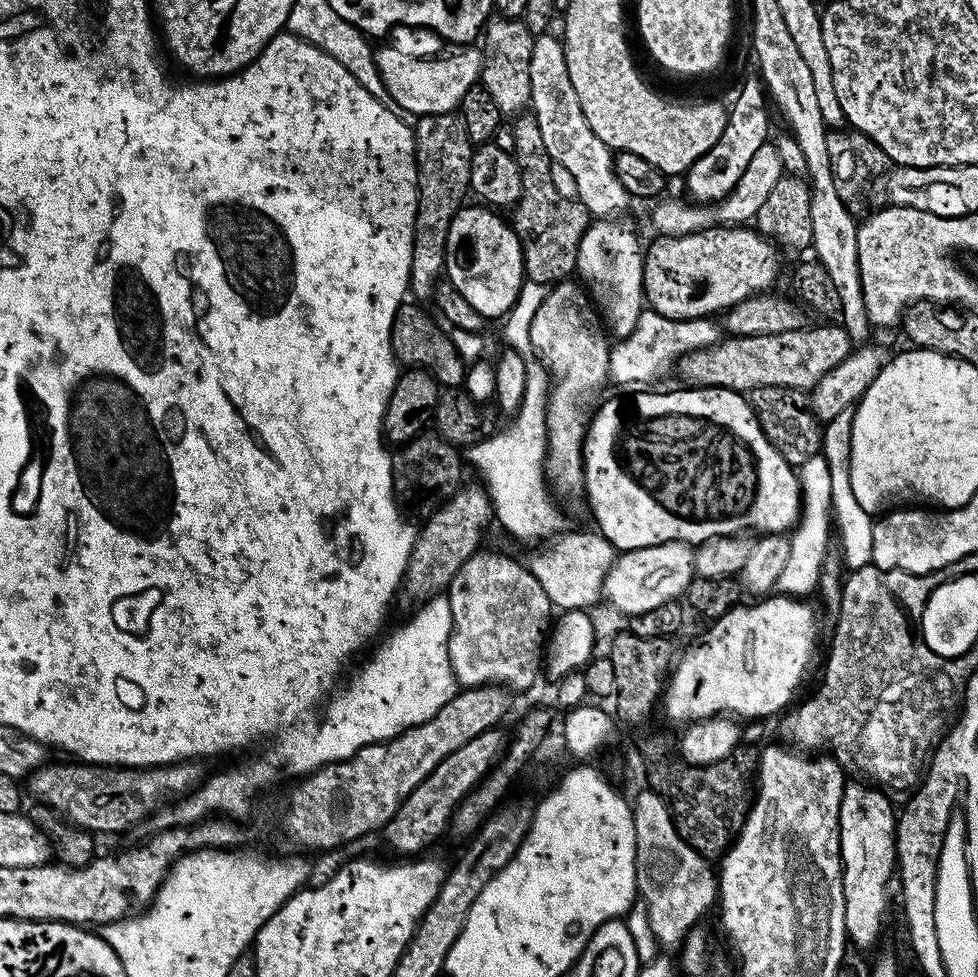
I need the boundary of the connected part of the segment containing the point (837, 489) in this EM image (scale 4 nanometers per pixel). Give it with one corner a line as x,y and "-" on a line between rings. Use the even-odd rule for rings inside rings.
854,406
847,407
828,420
823,427
821,454
827,461
831,478
831,498
836,530
840,532
842,548
840,554
847,569
861,568
872,563
873,557
873,517
871,513
860,510
854,490
850,487
850,446
852,445
853,420
856,417

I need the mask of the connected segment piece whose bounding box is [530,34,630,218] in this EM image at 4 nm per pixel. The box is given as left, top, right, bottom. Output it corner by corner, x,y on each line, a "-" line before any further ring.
540,34
534,39
534,54
530,54
530,105
531,115
542,130
542,142
546,142
546,154
550,154
553,165
568,171
572,184
576,187
575,199
586,206
589,217
616,218
630,203
626,186
618,180
612,165
613,149
608,148
586,122
578,94
574,94
574,82
570,82
570,70
566,66
563,43
552,34

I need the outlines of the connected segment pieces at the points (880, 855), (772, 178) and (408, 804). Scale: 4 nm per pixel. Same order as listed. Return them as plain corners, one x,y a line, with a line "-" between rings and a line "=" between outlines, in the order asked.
868,782
845,783
840,803
840,869
842,870
842,894
846,898
847,939
857,949
872,948
880,940
884,928
884,915
888,912
888,883
893,883
896,863
896,822
897,813
879,787
=
769,142
758,148
754,157
750,158
750,163
746,166
742,178
736,183
735,190
717,204
701,205
696,202
686,201
686,203
680,200
664,199
657,201
658,204
652,212
652,224
658,230
657,233
663,236
686,236
718,225
738,226
755,219
763,202
766,202
767,195
770,194
775,183
778,182
778,178
783,176
786,170
774,144
=
497,726
490,730
482,730
478,738
470,738
466,746
458,746
454,754
446,754
414,790
398,806
394,818
382,830
382,837
397,852
397,857
412,858
417,854
424,854
428,847
439,838
443,832
449,831
452,816
456,808
471,794
475,788
487,779
504,754
506,747
506,734
504,738
503,727

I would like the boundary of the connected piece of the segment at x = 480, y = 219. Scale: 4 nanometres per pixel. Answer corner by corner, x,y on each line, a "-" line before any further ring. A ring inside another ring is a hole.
461,207
452,218
447,235
443,237
443,267
446,278
485,318
511,313
521,299
520,287
526,284
524,255
520,239
507,219
503,220
491,207

